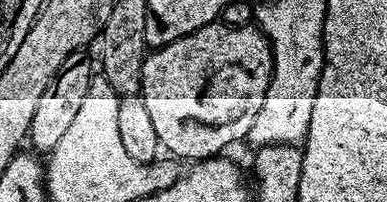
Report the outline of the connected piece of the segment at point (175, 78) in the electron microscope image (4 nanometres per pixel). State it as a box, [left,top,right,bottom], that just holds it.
[140,23,273,159]

